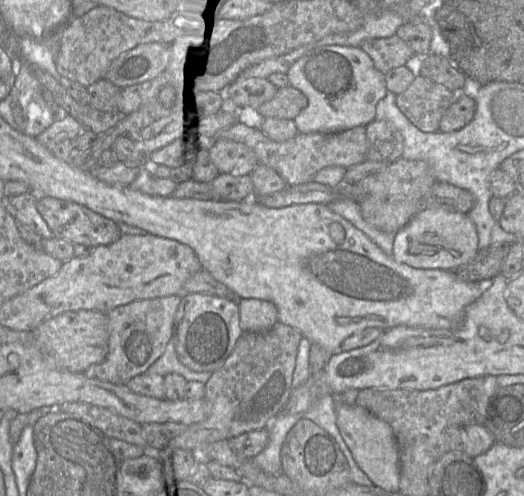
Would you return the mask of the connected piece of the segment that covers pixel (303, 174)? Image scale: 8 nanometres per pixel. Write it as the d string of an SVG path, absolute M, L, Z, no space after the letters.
M238 121L224 130L218 138L245 144L255 152L259 164L274 169L288 185L311 182L318 171L328 166L348 168L359 164L366 160L368 151L368 139L364 126L356 126L336 133L298 133L287 141L276 142L266 137L260 129Z

